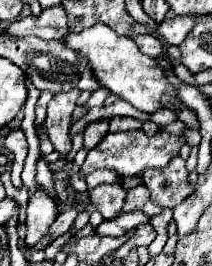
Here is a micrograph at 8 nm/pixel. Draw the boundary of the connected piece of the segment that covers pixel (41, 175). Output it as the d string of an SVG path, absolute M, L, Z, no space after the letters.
M42 158L38 160L36 165L36 182L40 182L40 186L50 192L50 196L54 194L54 188L52 188L52 172L48 168L48 162L42 160Z

